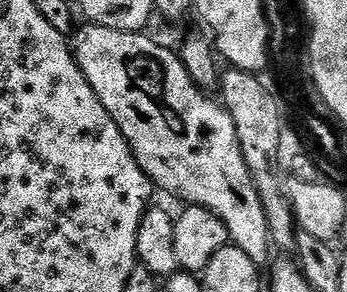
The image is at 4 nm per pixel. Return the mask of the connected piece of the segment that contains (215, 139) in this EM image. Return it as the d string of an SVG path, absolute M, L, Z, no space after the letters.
M86 23L77 30L76 38L72 48L74 56L78 59L78 66L82 68L82 73L88 79L88 83L92 87L92 91L96 91L96 95L100 99L100 103L104 103L104 107L108 111L108 115L112 115L112 119L116 123L116 127L120 127L120 131L124 135L124 139L130 144L130 149L134 153L136 163L140 163L140 167L148 175L148 179L154 184L155 190L171 193L174 197L186 201L187 206L199 205L208 211L212 211L217 217L228 227L228 235L230 241L237 249L244 251L244 255L248 255L248 259L255 261L259 267L265 266L265 261L271 260L272 242L270 240L270 232L268 231L268 219L264 215L264 207L260 203L260 195L256 191L256 187L252 183L252 175L248 171L248 167L244 163L244 155L240 151L240 139L236 135L236 123L232 123L232 115L228 115L225 105L214 101L213 96L207 95L203 90L196 87L196 83L192 81L188 75L188 71L184 67L181 56L173 48L166 48L161 40L153 41L150 37L145 37L145 32L139 31L129 33L128 31L120 31L119 29L109 29L103 25Z

